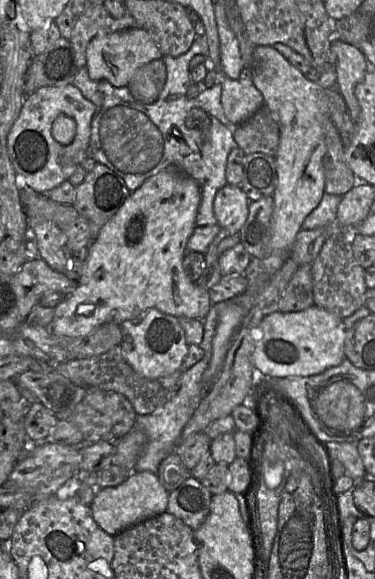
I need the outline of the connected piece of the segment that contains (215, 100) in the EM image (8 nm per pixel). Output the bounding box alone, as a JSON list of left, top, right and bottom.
[73,34,238,254]

